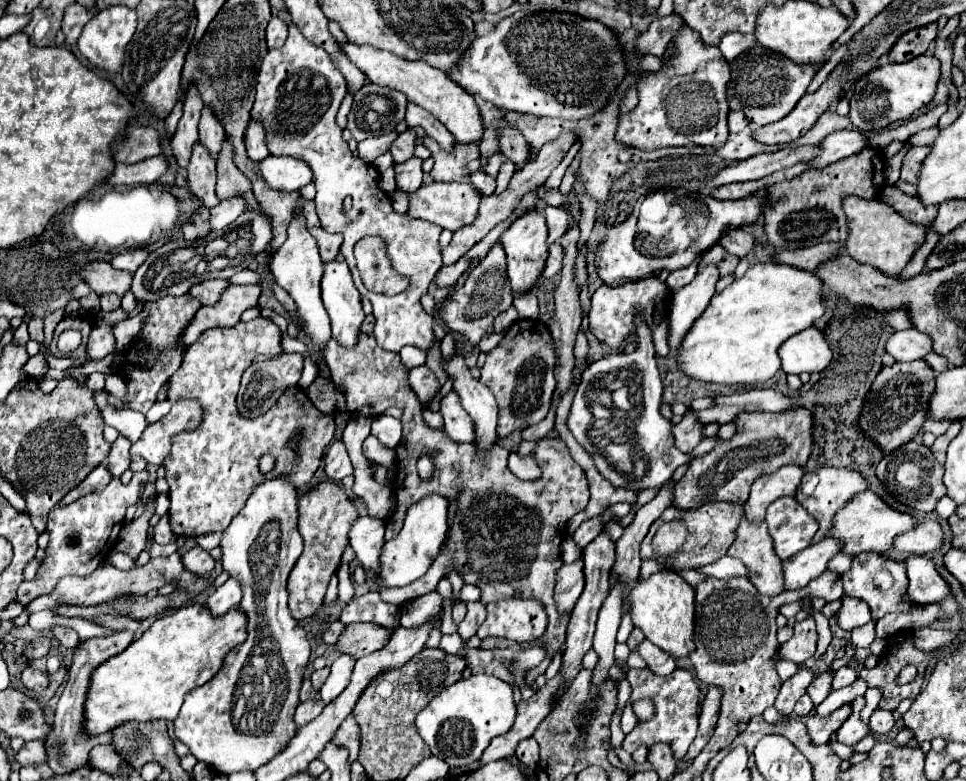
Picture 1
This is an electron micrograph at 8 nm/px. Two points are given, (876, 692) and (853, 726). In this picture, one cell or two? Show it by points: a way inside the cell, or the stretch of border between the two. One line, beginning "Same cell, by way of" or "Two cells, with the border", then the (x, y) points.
Two cells, with the border (863, 697), (865, 699), (865, 707), (862, 709), (860, 717), (865, 722), (869, 722)

